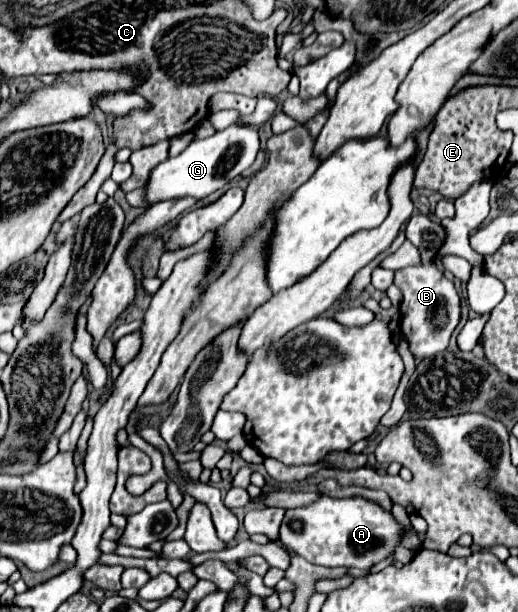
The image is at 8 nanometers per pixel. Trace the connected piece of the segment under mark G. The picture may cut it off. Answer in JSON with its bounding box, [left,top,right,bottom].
[143,126,259,204]

